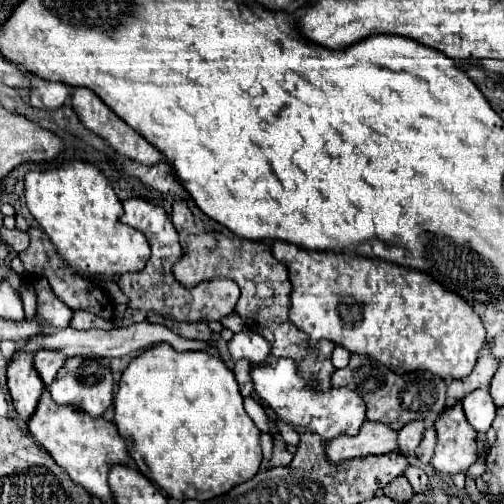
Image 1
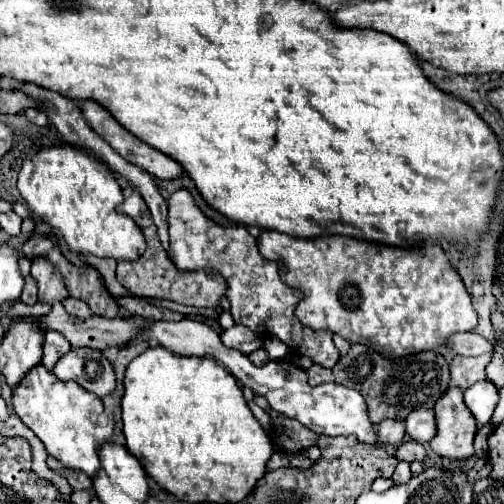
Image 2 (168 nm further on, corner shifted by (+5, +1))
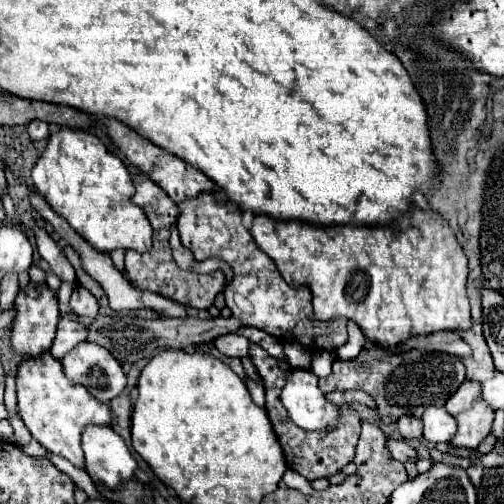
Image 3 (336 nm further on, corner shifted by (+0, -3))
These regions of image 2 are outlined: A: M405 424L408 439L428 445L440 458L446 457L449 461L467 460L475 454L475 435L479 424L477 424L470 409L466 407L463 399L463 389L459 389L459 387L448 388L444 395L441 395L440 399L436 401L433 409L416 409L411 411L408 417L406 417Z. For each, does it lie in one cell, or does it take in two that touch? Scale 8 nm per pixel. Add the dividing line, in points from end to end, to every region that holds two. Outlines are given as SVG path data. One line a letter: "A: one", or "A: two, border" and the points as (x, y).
A: two, border (433, 409), (436, 431), (428, 444)

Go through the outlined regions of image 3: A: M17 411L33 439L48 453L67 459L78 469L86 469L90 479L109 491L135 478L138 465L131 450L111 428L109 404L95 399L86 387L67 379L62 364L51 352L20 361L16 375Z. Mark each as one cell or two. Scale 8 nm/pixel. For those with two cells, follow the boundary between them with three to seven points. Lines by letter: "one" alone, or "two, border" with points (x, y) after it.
A: two, border (110, 426), (90, 424), (81, 433), (81, 450), (86, 468)

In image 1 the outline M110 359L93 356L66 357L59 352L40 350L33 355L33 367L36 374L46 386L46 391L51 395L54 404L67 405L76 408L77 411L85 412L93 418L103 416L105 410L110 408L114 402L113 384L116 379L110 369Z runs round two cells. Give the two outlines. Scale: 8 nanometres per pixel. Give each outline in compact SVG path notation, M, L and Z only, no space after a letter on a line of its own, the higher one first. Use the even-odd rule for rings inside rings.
M40 350L33 355L33 367L36 374L41 378L44 386L53 382L59 369L63 367L63 364L67 361L65 355L61 355L59 352Z
M93 356L67 357L53 382L46 386L54 404L67 405L93 418L103 416L114 402L113 384L116 379L110 369L110 359Z

